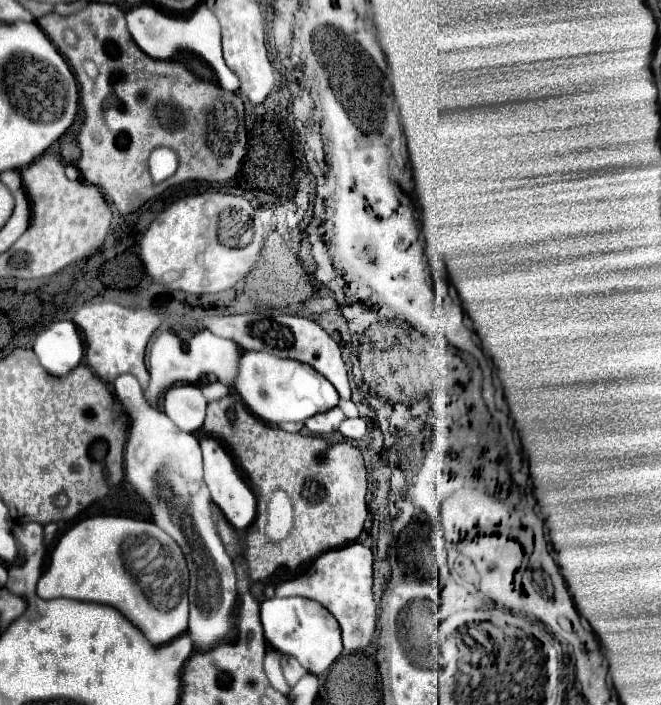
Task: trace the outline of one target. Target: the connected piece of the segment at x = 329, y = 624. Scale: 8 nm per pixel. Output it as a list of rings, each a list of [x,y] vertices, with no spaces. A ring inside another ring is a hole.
[[[271,598],[261,602],[261,622],[265,640],[279,652],[295,656],[299,664],[311,674],[323,674],[341,656],[341,628],[339,622],[319,602],[309,598]]]

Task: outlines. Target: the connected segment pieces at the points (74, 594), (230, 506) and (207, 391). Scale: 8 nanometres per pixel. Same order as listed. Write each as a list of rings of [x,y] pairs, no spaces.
[[[101,516],[101,518],[89,518],[79,524],[75,524],[55,546],[51,552],[51,562],[41,576],[37,584],[37,596],[43,600],[53,598],[73,598],[83,602],[99,602],[117,608],[123,612],[125,618],[129,618],[153,644],[165,644],[173,638],[187,632],[187,598],[183,594],[183,600],[173,610],[157,610],[153,604],[147,602],[143,596],[141,586],[135,582],[135,578],[125,570],[121,560],[121,544],[131,534],[151,534],[153,538],[159,538],[159,542],[167,548],[171,548],[171,556],[179,562],[179,566],[185,564],[185,556],[181,548],[163,532],[159,526],[151,522],[139,522],[133,518],[117,518],[117,516]]]
[[[201,436],[201,450],[203,450],[203,468],[205,468],[205,484],[211,492],[211,500],[223,510],[225,518],[237,528],[243,530],[247,528],[247,524],[253,524],[255,520],[255,508],[257,508],[257,500],[253,496],[253,492],[247,488],[247,484],[243,482],[233,458],[225,456],[225,450],[219,450],[219,442],[215,438],[207,438]]]
[[[215,382],[215,384],[205,386],[205,388],[203,388],[203,394],[205,394],[205,396],[213,396],[213,400],[221,400],[223,396],[229,394],[229,388],[227,388],[225,384],[221,384],[221,382]]]

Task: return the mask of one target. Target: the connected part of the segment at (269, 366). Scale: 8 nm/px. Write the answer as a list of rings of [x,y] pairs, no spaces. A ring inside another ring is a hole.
[[[243,352],[239,360],[239,372],[235,390],[245,406],[269,424],[281,422],[305,422],[307,418],[327,412],[339,404],[337,390],[309,364],[277,358],[267,352]]]

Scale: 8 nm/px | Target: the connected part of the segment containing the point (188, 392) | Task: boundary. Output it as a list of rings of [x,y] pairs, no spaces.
[[[173,386],[163,398],[165,414],[185,432],[197,432],[205,420],[205,398],[197,386]]]

